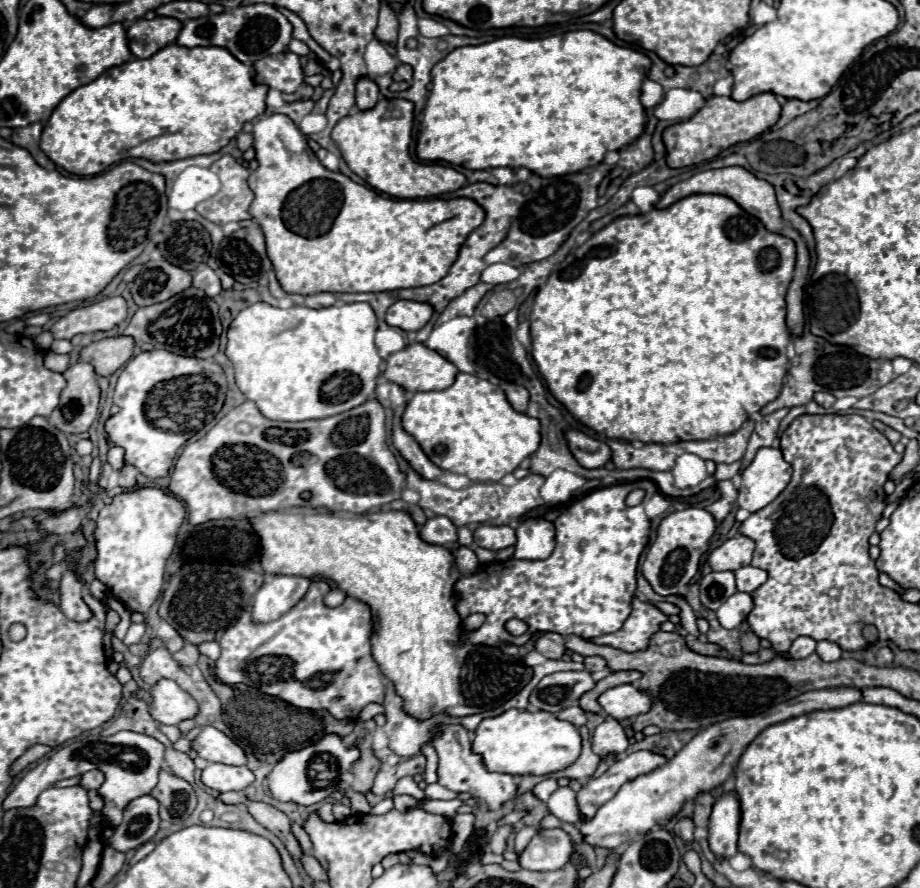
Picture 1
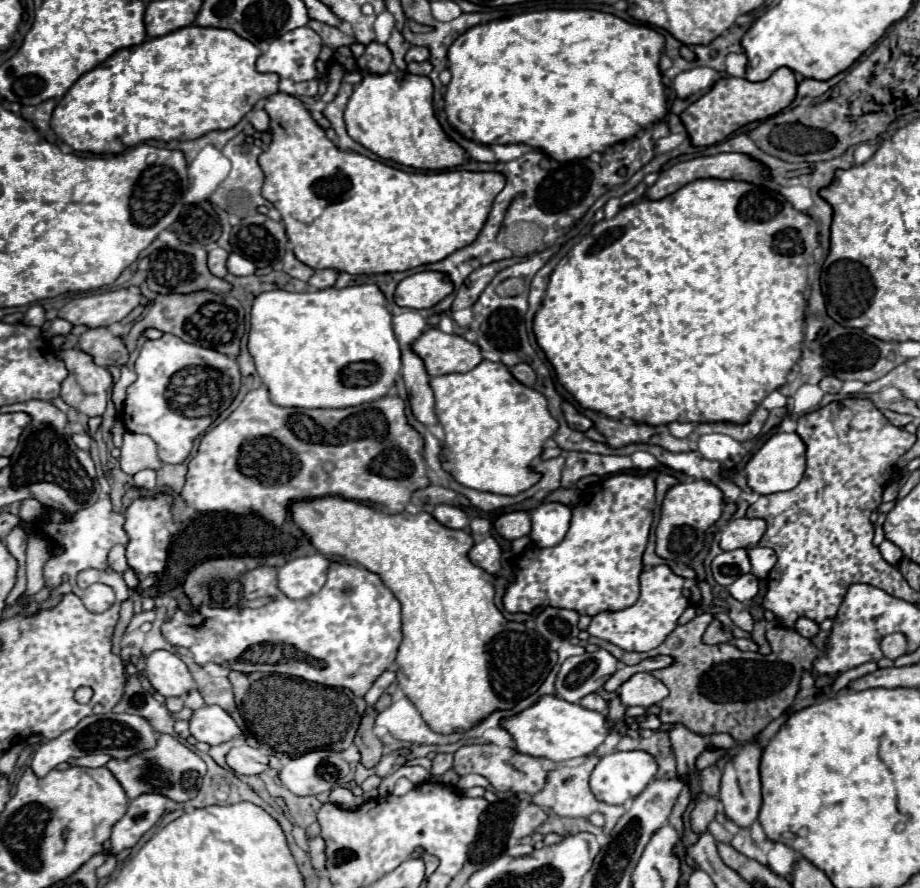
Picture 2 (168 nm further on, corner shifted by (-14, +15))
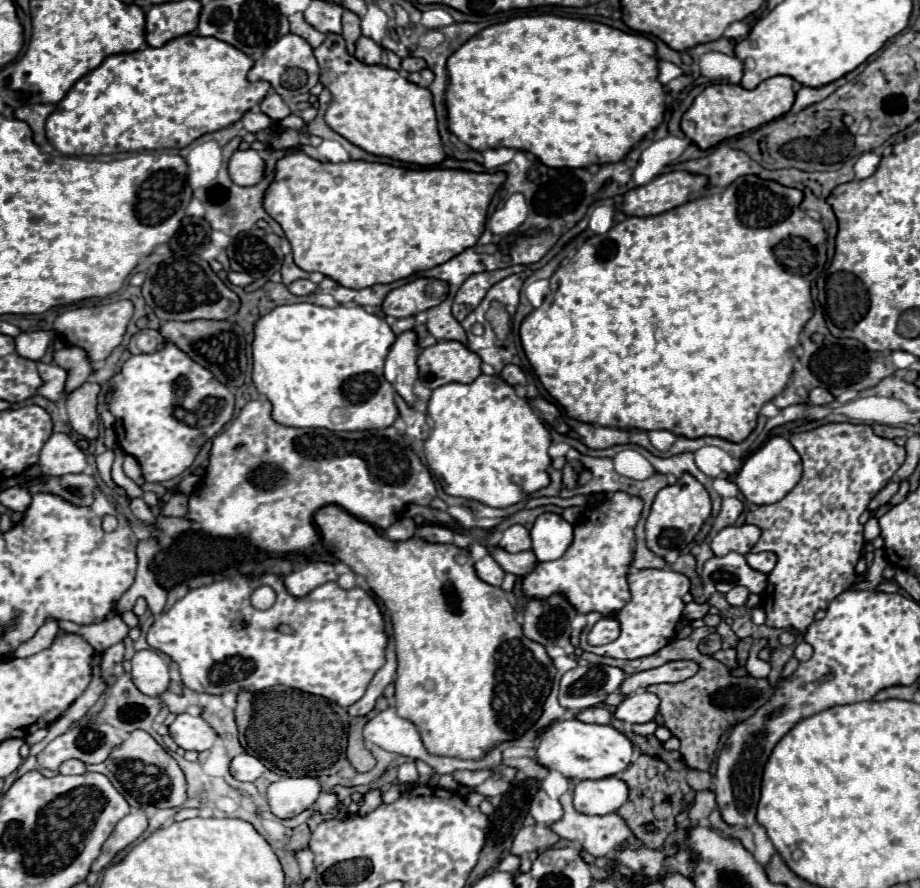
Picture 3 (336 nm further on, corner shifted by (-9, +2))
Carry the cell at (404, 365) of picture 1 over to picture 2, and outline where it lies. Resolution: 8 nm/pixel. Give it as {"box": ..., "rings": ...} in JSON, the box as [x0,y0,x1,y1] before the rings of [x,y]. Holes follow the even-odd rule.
{"box":[414,328,482,376],"rings":[[[440,328],[426,330],[414,344],[416,352],[426,366],[430,376],[470,372],[482,362],[480,348],[458,334],[446,334]]]}

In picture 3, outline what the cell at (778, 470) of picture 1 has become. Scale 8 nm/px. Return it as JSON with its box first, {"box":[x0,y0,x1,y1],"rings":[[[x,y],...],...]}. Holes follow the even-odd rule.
{"box":[737,437,801,505],"rings":[[[771,437],[757,453],[753,453],[737,473],[737,485],[743,497],[755,505],[771,505],[781,501],[801,479],[801,457],[783,437]]]}

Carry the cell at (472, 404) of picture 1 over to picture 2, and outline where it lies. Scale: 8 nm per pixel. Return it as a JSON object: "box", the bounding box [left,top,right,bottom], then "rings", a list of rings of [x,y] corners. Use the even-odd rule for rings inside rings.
{"box":[430,360,558,496],"rings":[[[482,360],[474,370],[464,374],[436,376],[430,380],[430,388],[434,390],[434,410],[438,422],[442,424],[446,434],[446,446],[442,450],[444,468],[462,486],[514,496],[538,482],[540,474],[532,472],[530,462],[542,454],[542,444],[558,430],[558,422],[548,412],[548,402],[540,392],[514,380],[510,370],[502,362],[494,364],[488,360]]]}

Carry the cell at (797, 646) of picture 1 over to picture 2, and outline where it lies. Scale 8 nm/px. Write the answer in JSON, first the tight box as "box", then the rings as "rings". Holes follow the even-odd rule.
{"box":[796,618,820,638],"rings":[[[800,618],[800,620],[796,622],[796,632],[800,632],[800,634],[806,636],[806,638],[814,638],[814,636],[820,632],[820,626],[818,626],[814,620]]]}

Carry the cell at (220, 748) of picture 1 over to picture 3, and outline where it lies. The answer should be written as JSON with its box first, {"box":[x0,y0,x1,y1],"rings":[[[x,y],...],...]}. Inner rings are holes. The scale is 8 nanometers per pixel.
{"box":[169,713,217,751],"rings":[[[189,713],[177,715],[177,719],[169,725],[171,739],[183,747],[185,751],[207,751],[213,747],[217,733],[213,727],[201,717],[193,717]]]}

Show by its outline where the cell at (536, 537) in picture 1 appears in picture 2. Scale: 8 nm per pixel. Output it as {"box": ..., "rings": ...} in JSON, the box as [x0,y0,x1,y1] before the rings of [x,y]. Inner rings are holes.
{"box":[530,502,570,546],"rings":[[[544,502],[532,512],[530,538],[536,546],[556,546],[568,532],[570,508],[558,502]]]}

